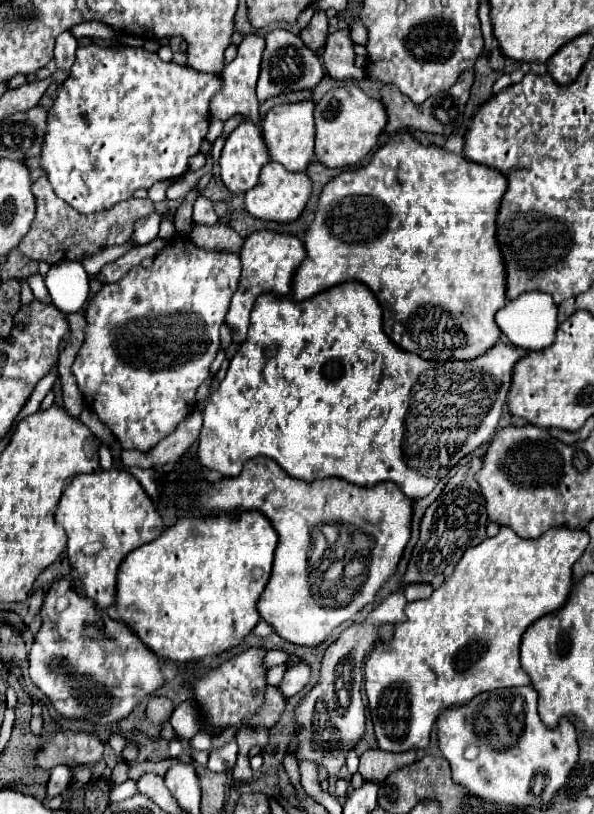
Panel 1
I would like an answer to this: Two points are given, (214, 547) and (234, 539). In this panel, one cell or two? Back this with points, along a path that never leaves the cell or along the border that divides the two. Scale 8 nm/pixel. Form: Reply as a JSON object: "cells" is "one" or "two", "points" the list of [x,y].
{"cells":"one","points":[[223,538]]}

